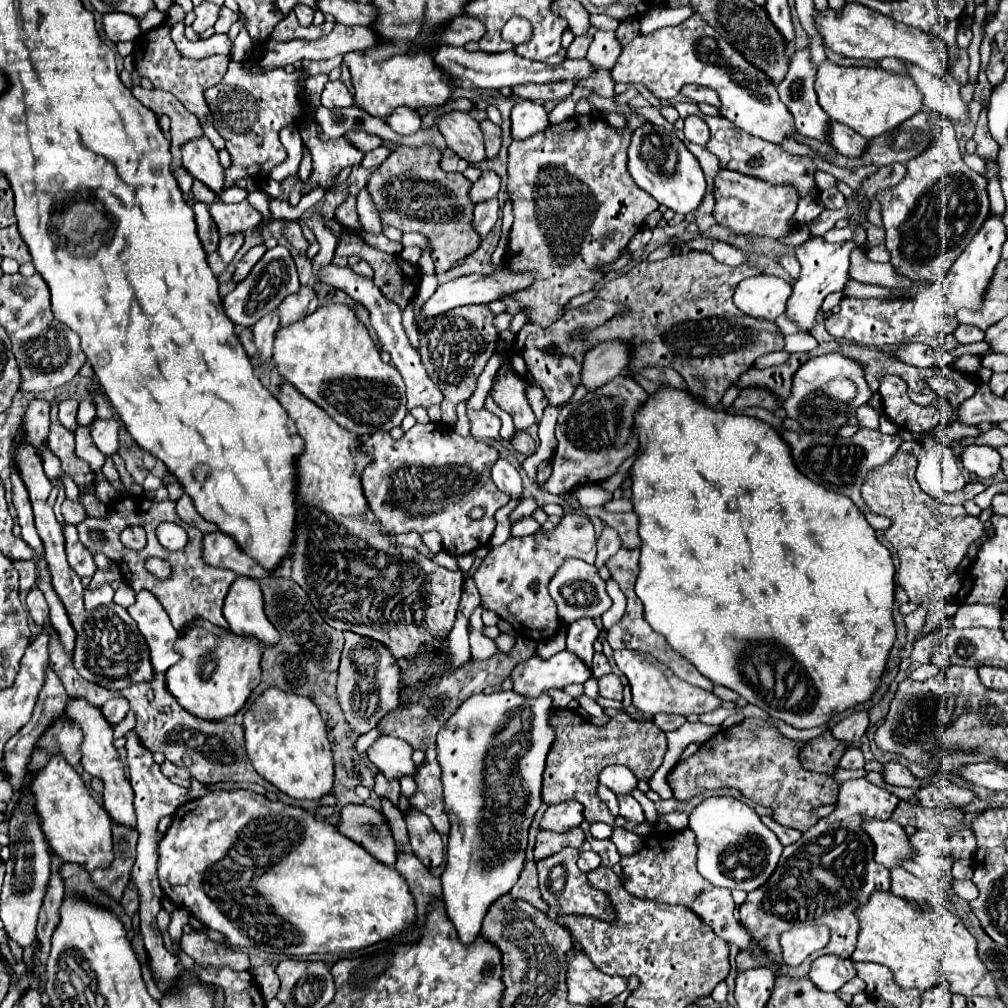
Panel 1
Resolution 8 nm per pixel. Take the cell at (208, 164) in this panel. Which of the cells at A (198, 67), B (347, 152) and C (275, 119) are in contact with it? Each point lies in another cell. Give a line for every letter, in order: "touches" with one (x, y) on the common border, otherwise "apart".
A: touches (211, 143)
B: apart
C: touches (225, 179)

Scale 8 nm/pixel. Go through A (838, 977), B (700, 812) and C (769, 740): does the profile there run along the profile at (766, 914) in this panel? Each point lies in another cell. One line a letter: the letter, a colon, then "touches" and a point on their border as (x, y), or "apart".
A: touches (825, 955)
B: touches (772, 874)
C: touches (811, 825)

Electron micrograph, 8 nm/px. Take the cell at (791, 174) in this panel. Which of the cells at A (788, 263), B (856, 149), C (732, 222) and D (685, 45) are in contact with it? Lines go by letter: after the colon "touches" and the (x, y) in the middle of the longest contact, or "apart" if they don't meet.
A: apart
B: apart
C: touches (763, 180)
D: touches (748, 132)

